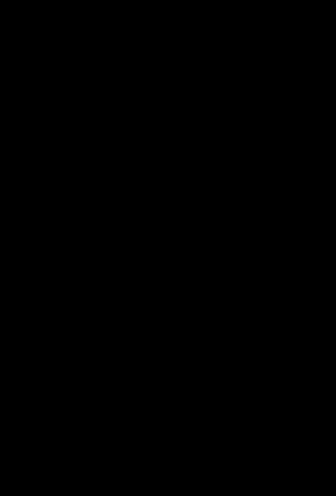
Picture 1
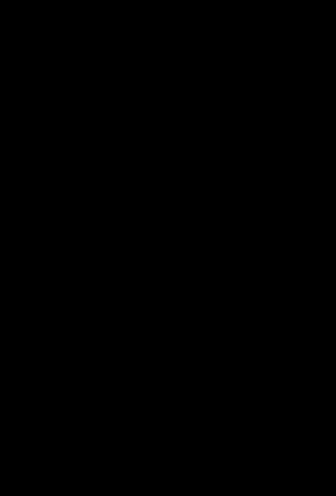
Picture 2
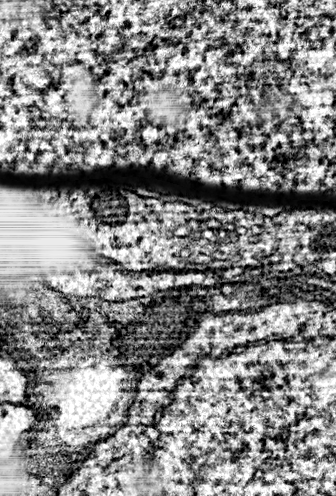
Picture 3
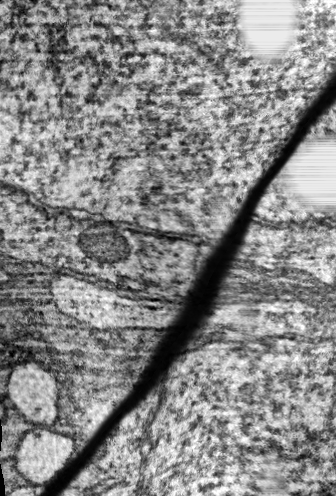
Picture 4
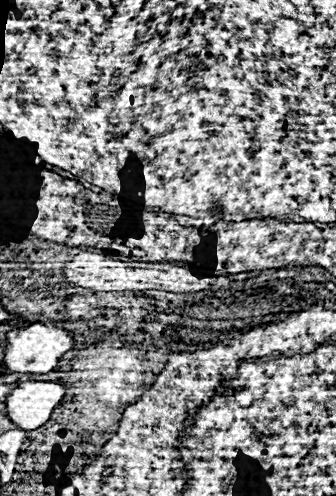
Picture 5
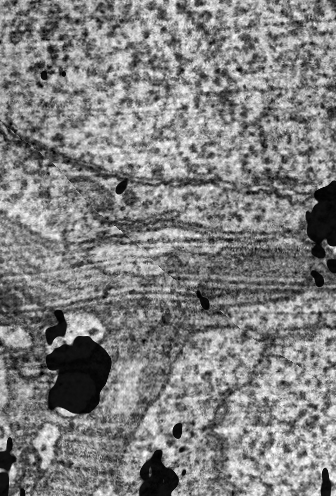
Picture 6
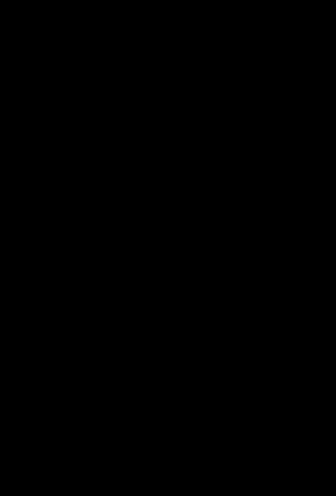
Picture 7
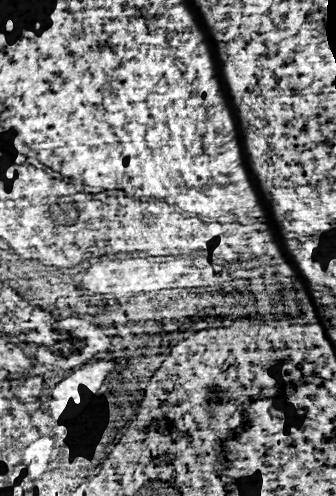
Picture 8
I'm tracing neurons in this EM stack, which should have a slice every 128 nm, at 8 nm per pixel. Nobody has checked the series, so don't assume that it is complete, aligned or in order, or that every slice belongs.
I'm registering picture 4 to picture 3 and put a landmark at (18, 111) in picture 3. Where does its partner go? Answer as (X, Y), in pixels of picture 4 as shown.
(33, 101)

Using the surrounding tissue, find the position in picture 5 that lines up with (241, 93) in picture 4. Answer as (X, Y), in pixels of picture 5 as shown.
(253, 66)

